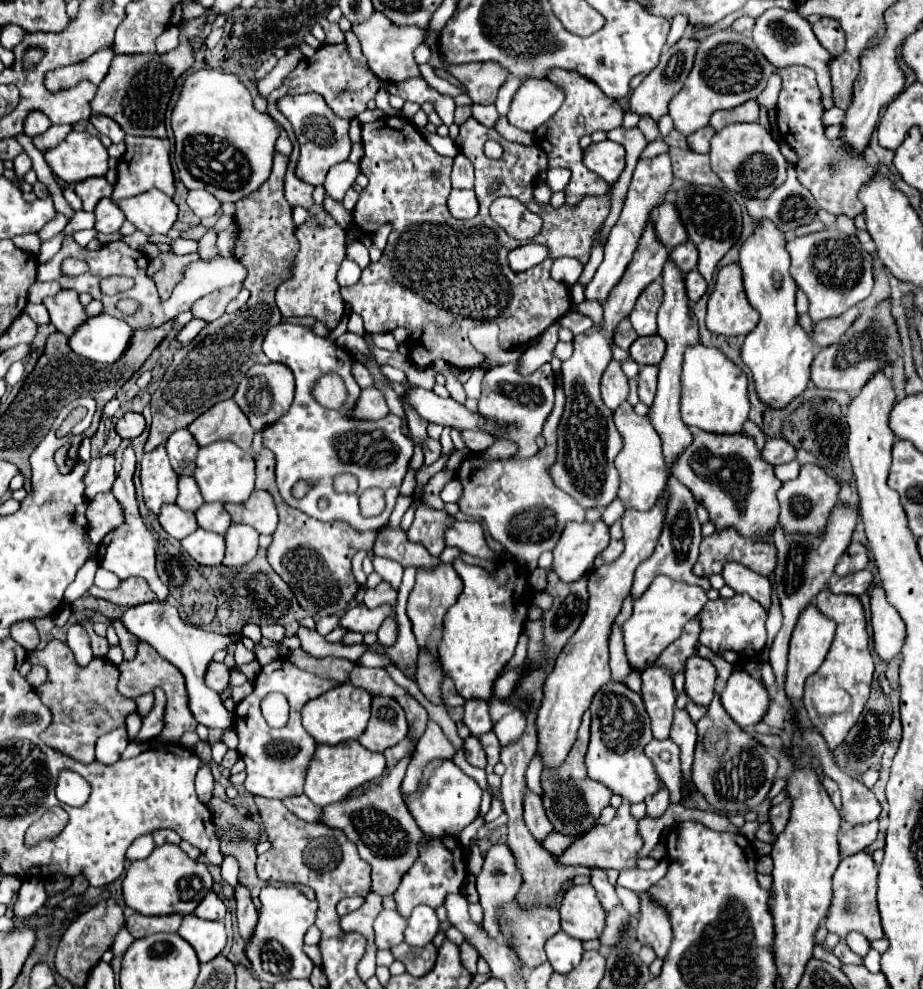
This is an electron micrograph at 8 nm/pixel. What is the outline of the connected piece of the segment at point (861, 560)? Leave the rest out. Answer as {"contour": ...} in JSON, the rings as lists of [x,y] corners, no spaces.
{"contour":[[[854,540],[848,550],[842,554],[840,562],[836,564],[836,574],[846,576],[850,572],[858,572],[862,568],[868,568],[868,550],[862,542]]]}

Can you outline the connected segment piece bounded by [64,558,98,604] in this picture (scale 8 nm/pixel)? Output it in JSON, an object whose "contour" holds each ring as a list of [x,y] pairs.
{"contour":[[[90,558],[76,574],[74,582],[66,588],[66,594],[64,594],[64,602],[72,604],[76,598],[80,598],[84,592],[90,590],[90,586],[94,584],[94,572],[98,569],[98,562],[96,558]]]}

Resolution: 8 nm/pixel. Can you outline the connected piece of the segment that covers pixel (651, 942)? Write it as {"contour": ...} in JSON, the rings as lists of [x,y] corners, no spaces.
{"contour":[[[640,892],[640,898],[642,898],[642,914],[640,914],[640,924],[638,924],[638,942],[642,946],[650,946],[658,958],[666,958],[666,952],[668,952],[670,942],[672,942],[672,930],[670,930],[668,914],[666,914],[666,910],[654,906],[646,898],[646,892]]]}

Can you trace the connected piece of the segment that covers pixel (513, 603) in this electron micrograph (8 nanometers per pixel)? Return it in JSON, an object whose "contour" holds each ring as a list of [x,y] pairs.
{"contour":[[[456,560],[456,572],[462,578],[464,589],[444,617],[438,654],[444,674],[452,678],[456,690],[466,700],[482,698],[488,702],[496,676],[514,654],[534,592],[526,590],[526,572],[514,560],[500,562],[494,574],[488,574],[480,566]]]}

